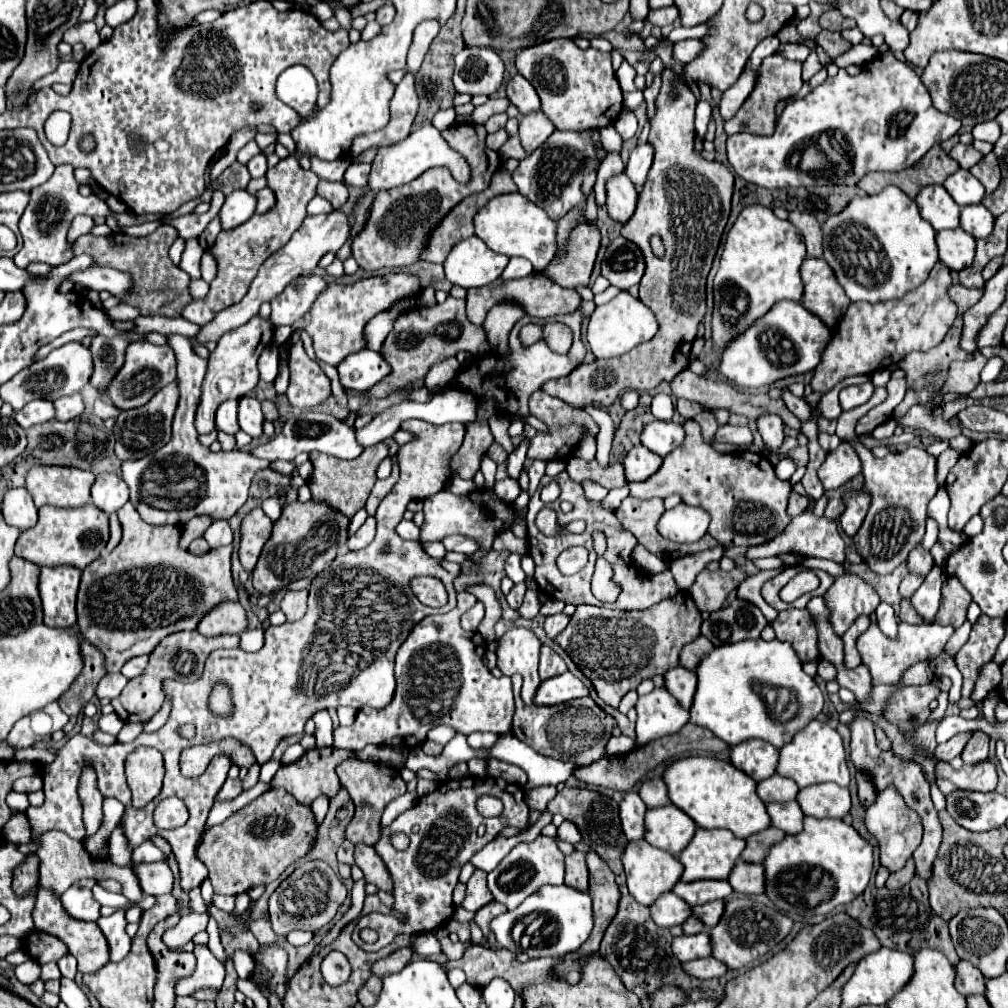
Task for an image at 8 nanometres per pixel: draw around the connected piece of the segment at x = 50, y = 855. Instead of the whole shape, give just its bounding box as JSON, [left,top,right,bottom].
[37,830,144,902]

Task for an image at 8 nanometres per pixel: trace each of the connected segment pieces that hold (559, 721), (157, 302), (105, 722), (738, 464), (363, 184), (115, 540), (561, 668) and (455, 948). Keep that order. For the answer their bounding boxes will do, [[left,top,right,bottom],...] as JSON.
[[511,674,617,766],[73,224,193,318],[97,712,123,736],[629,420,793,546],[345,164,371,188],[107,514,121,550],[539,646,567,680],[439,936,469,960]]

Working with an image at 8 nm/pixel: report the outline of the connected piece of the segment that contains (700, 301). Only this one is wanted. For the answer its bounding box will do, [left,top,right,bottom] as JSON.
[541,68,735,408]

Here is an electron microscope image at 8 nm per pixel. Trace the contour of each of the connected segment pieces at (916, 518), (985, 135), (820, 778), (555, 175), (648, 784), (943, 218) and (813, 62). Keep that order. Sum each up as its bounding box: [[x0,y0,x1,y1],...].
[[837,387,937,576],[973,120,999,144],[777,720,851,788],[513,130,601,220],[639,778,671,808],[915,186,961,232],[802,40,823,82]]

